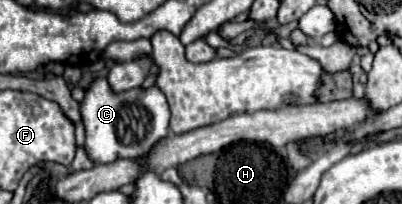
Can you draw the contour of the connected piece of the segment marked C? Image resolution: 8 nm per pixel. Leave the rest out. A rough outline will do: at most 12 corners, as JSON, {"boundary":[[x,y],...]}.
{"boundary":[[96,77],[80,101],[94,163],[142,155],[168,135],[164,93],[116,93]]}

